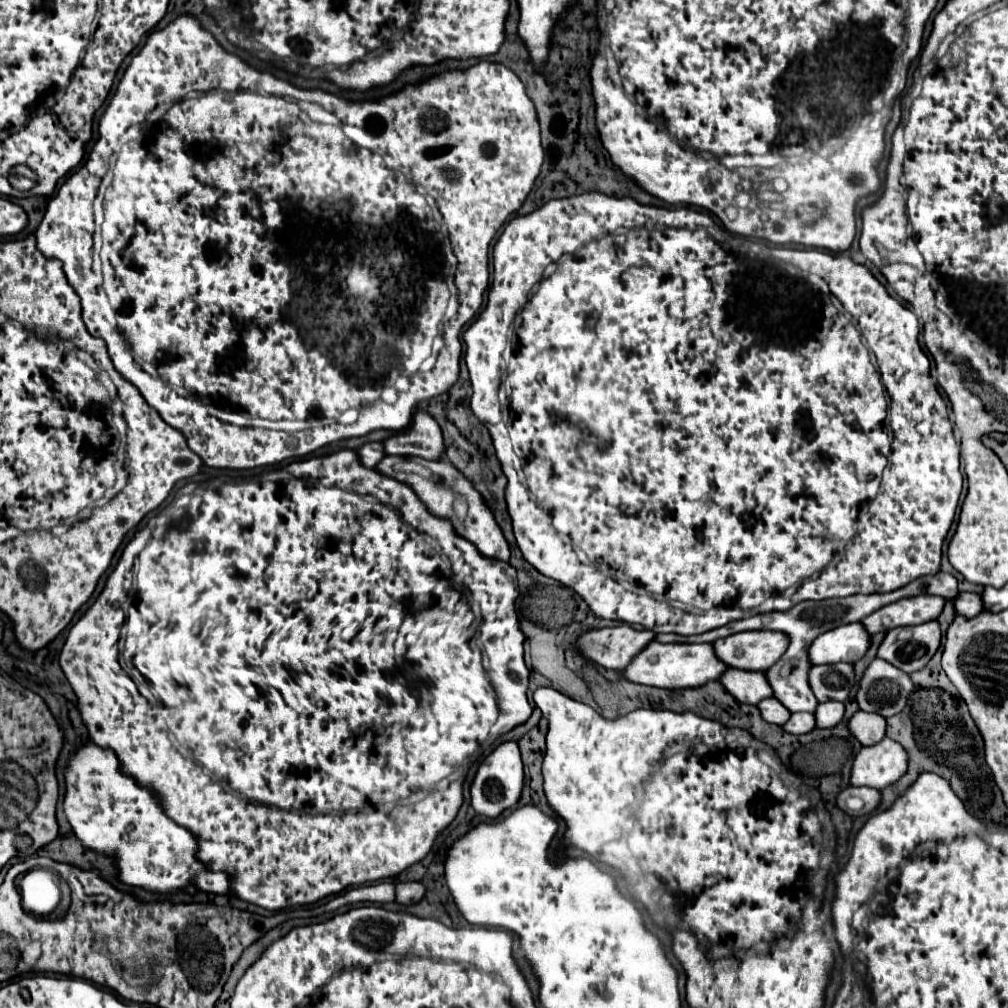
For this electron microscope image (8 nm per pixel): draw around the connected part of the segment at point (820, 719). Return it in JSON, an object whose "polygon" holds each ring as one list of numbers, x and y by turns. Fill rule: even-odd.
{"polygon":[[824,702,816,708,816,726,818,728,834,728,844,718,844,704,842,702]]}

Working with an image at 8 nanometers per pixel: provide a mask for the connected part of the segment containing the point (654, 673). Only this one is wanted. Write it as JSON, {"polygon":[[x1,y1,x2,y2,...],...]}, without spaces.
{"polygon":[[652,642,648,644,630,664,624,668,624,676,630,682,646,684,646,686,658,686,658,688,696,688,706,682,718,680,722,672,726,672,726,664,722,664,714,656,714,646,710,642,704,644,662,644]]}

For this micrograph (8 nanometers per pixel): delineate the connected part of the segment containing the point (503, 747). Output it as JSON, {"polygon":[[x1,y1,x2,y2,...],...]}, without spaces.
{"polygon":[[502,742,490,756,484,758,480,764,474,782,470,786,470,796,472,796,472,808,486,816,486,818,498,818,504,810,514,808,520,800,524,786,524,766,520,760,520,750,516,742]]}

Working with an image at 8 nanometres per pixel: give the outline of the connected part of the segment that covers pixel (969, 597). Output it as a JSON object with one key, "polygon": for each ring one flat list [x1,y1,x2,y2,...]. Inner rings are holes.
{"polygon":[[960,592,958,598,956,598,956,602,954,602,954,606,956,606,958,614,968,616,968,618,978,616,984,610,982,608,982,598,976,592]]}

